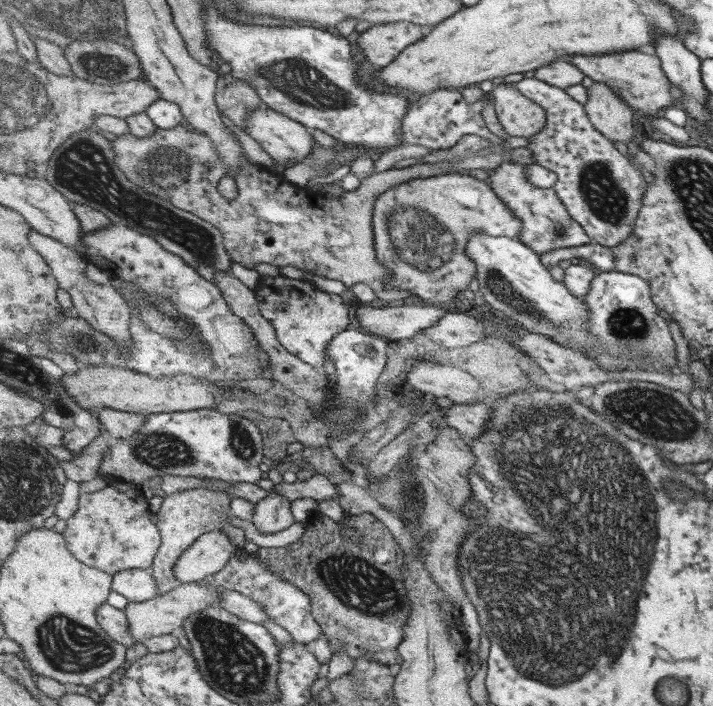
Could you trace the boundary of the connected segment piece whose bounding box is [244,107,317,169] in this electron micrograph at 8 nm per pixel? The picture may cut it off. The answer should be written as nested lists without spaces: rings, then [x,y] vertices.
[[[269,107],[253,111],[244,124],[244,132],[252,137],[273,158],[280,169],[291,159],[294,160],[293,164],[304,163],[304,160],[308,159],[317,144],[310,129],[304,124]]]

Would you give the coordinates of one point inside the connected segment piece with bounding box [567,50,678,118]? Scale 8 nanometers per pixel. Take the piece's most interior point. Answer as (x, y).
(640, 79)

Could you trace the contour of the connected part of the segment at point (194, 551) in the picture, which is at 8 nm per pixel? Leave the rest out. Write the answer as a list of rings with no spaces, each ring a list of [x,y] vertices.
[[[220,530],[208,532],[180,556],[176,577],[183,583],[212,579],[237,552],[227,534]]]

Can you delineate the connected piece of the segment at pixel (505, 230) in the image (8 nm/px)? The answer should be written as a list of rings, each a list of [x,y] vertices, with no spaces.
[[[459,173],[417,177],[391,187],[376,200],[373,224],[377,259],[393,271],[393,280],[389,280],[386,289],[408,290],[410,294],[423,299],[427,305],[442,305],[450,311],[463,308],[463,304],[457,301],[457,294],[467,289],[473,278],[476,279],[477,264],[465,252],[469,237],[473,236],[474,232],[485,232],[491,236],[517,239],[523,228],[520,217],[501,200],[491,184]]]

